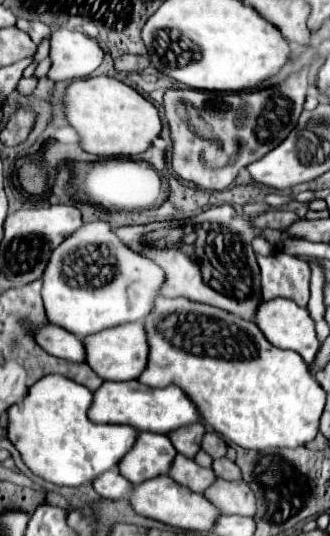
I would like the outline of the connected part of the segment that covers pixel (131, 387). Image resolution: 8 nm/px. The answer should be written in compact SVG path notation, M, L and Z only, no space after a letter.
M129 380L129 382L103 382L103 386L93 394L89 418L99 424L129 424L139 432L169 434L177 428L201 422L201 412L193 402L189 402L189 396L177 386L149 388L139 380Z

